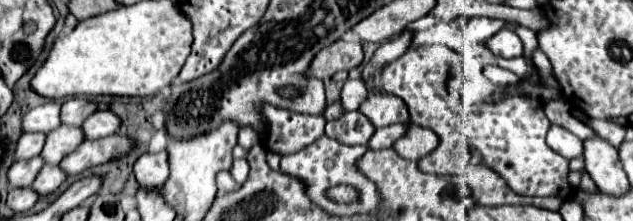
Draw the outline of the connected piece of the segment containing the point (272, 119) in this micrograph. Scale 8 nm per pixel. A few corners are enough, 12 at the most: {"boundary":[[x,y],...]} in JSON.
{"boundary":[[271,105],[263,147],[297,153],[323,137],[323,117]]}

